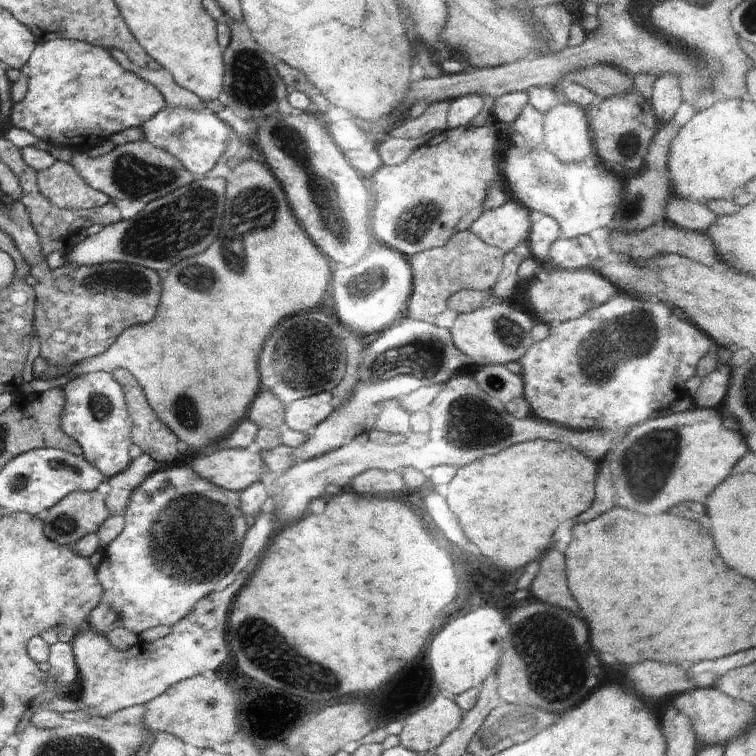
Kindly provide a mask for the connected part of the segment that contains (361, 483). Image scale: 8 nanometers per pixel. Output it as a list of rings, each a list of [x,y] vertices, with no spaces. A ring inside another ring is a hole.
[[[368,469],[355,476],[350,490],[356,494],[398,494],[404,489],[404,479],[399,471]]]

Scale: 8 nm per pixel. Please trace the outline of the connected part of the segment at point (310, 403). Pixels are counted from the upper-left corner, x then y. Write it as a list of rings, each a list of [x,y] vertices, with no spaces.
[[[322,392],[310,398],[302,398],[284,409],[285,428],[308,433],[310,428],[324,422],[336,407],[330,392]]]

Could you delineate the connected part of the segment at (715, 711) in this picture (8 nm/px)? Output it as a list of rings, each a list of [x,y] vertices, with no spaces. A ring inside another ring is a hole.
[[[696,688],[692,692],[680,694],[674,702],[674,706],[678,710],[682,710],[684,714],[688,714],[694,722],[694,728],[698,730],[698,740],[702,740],[704,744],[724,744],[730,738],[734,738],[740,730],[744,730],[748,726],[748,722],[754,718],[754,708],[746,702],[734,700],[722,692],[718,692],[716,688]]]

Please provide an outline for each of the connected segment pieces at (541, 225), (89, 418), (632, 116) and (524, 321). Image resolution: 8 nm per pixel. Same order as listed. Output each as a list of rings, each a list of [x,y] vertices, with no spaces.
[[[529,211],[528,213],[532,228],[529,232],[530,240],[528,240],[531,256],[540,264],[548,264],[548,260],[546,260],[548,248],[558,238],[560,226],[552,216],[538,211]]]
[[[95,371],[76,378],[62,388],[64,410],[60,414],[60,430],[82,448],[81,455],[92,462],[104,474],[106,480],[123,472],[130,464],[130,432],[132,420],[128,413],[125,397],[108,371]]]
[[[630,92],[630,94],[622,96],[622,98],[618,98],[618,94],[616,94],[616,98],[610,98],[610,100],[606,100],[606,96],[604,97],[600,105],[590,106],[586,109],[590,133],[592,134],[594,154],[607,168],[621,167],[625,168],[628,174],[636,174],[636,171],[640,170],[640,166],[645,164],[646,150],[648,150],[650,141],[655,137],[659,129],[651,102],[649,99],[642,98],[640,92]]]
[[[496,302],[488,308],[480,308],[476,312],[458,314],[454,326],[450,328],[454,346],[468,354],[474,364],[506,364],[516,362],[524,356],[524,352],[532,346],[530,330],[534,328],[534,320],[529,314],[524,314],[516,306],[508,306],[502,302]]]

